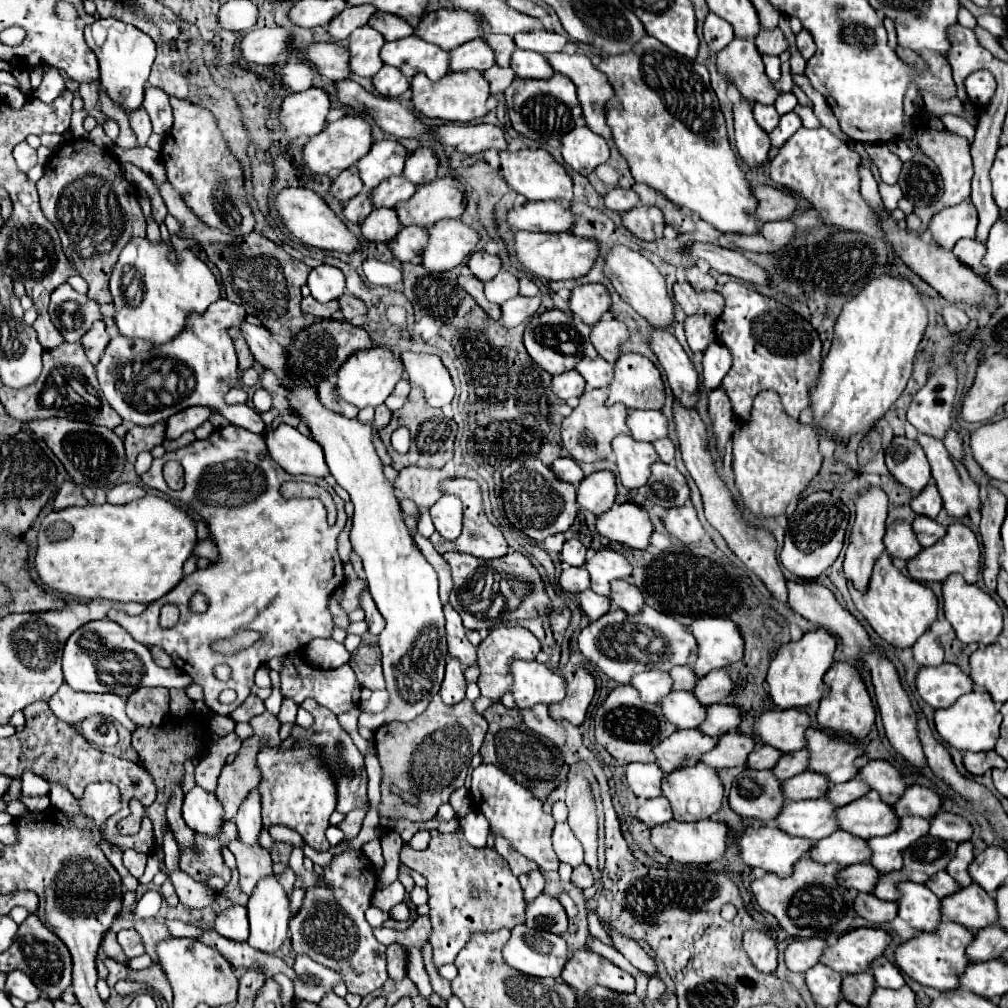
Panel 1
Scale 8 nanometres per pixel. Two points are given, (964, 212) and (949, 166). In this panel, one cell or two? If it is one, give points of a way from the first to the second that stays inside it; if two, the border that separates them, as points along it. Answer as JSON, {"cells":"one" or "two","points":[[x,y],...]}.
{"cells":"two","points":[[924,229],[927,228],[931,219],[939,211],[969,200]]}

